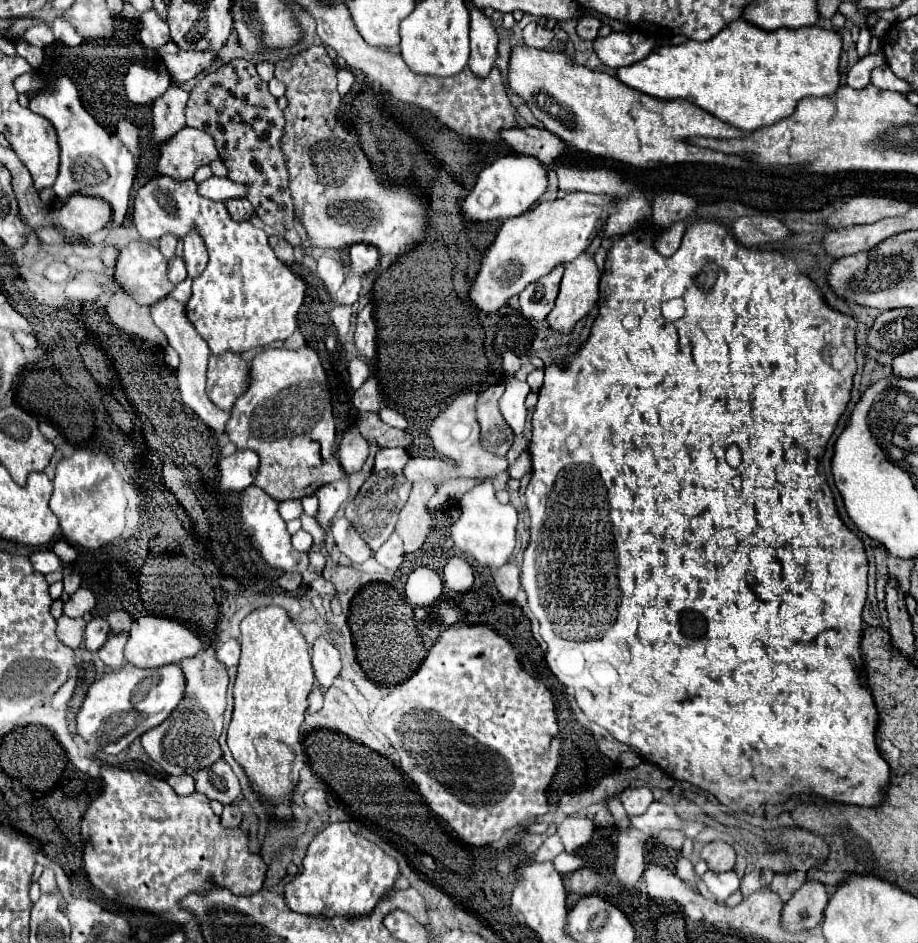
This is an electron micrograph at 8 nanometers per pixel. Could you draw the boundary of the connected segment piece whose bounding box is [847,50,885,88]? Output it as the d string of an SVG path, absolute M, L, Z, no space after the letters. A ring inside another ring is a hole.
M881 50L875 52L875 54L869 54L863 60L859 60L847 74L847 86L851 86L851 88L867 86L869 80L871 80L871 70L875 66L881 66L881 64L885 64L885 56L883 56Z

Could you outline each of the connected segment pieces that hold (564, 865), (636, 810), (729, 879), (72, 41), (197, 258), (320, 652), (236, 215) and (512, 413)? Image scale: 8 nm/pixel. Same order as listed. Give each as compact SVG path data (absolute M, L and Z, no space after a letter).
M561 852L561 854L553 860L553 864L555 864L557 872L561 872L561 874L571 874L571 872L575 872L577 868L581 868L585 862L583 862L583 858L579 858L579 856L575 856L575 854Z
M647 786L627 788L619 794L619 798L621 798L629 816L641 816L649 808L649 804L653 802L653 792Z
M707 870L703 874L703 882L707 884L707 888L711 890L711 894L721 902L725 898L729 898L733 892L739 890L739 878L737 874L731 872L723 872L723 874L715 874L711 870Z
M57 16L57 18L53 20L51 30L53 30L55 38L57 38L59 42L67 44L67 46L79 46L79 44L83 42L83 36L81 36L81 34L79 34L79 32L77 32L77 30L63 18L63 16Z
M197 230L185 234L183 242L185 242L183 258L185 258L185 264L187 264L187 272L189 272L191 278L197 278L197 274L201 274L201 270L205 270L205 266L207 266L205 242L203 242L203 238Z
M319 638L311 650L311 662L313 662L313 672L321 692L327 692L327 688L333 684L333 680L341 672L339 650L329 640Z
M229 200L229 202L225 202L225 206L227 206L233 220L249 220L253 214L253 208L247 204L239 206L239 200Z
M509 378L505 394L501 396L499 408L505 418L505 422L513 428L515 434L521 434L525 430L527 422L527 408L525 408L525 398L529 394L529 384L525 380Z

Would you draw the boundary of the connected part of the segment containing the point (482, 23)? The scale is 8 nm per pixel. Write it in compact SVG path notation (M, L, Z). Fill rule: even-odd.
M469 8L471 14L471 58L469 68L477 78L485 78L497 58L497 32L481 10Z

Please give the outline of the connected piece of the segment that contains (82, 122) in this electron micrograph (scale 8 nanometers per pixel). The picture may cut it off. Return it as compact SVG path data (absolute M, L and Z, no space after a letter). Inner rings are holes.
M53 78L51 86L39 94L35 94L29 102L29 108L41 116L45 116L57 130L59 136L59 176L53 184L55 194L61 200L67 200L69 194L89 194L103 198L113 208L113 230L119 228L129 212L129 194L135 180L135 162L131 152L119 144L119 138L105 132L103 126L83 108L79 92L69 78Z

